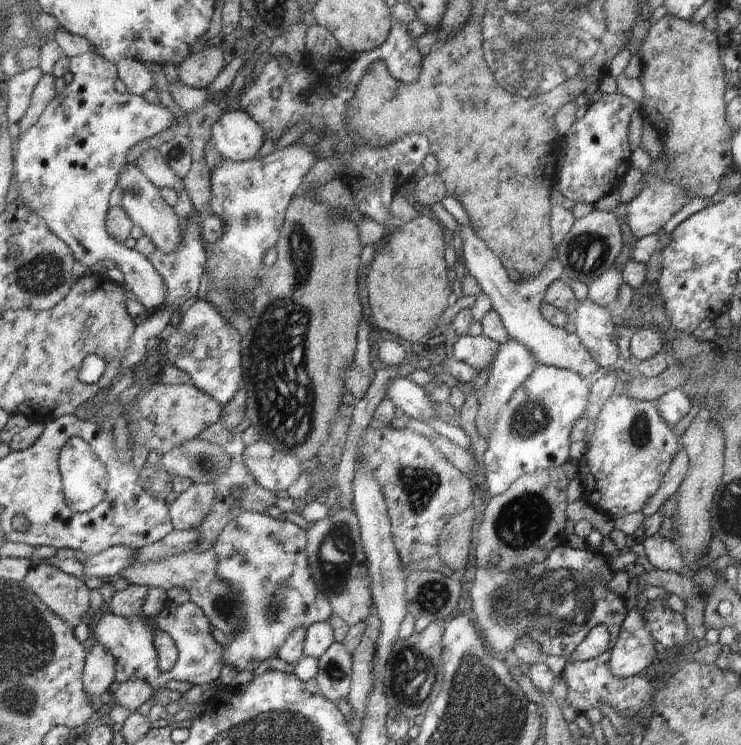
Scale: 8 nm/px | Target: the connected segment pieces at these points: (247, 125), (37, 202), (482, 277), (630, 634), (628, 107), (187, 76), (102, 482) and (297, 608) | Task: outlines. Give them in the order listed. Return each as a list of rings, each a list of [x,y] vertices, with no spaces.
[[[242,109],[226,111],[212,129],[214,148],[227,161],[251,161],[264,137],[264,128]]]
[[[97,51],[74,57],[70,70],[74,75],[73,82],[58,94],[39,122],[17,138],[14,172],[19,198],[29,211],[40,216],[47,223],[49,230],[71,248],[77,261],[87,267],[103,260],[113,261],[115,268],[121,270],[124,275],[128,288],[150,315],[163,308],[168,296],[168,288],[147,257],[135,249],[127,249],[127,246],[118,242],[109,233],[108,215],[111,211],[109,196],[118,187],[120,171],[127,164],[125,160],[127,152],[142,140],[171,128],[177,114],[175,115],[176,111],[173,108],[167,106],[166,101],[151,104],[140,95],[131,95],[128,92],[119,94],[115,90],[118,67],[107,58],[100,56]]]
[[[459,224],[459,237],[462,240],[462,262],[482,288],[482,292],[490,298],[492,310],[501,316],[501,321],[508,334],[520,341],[535,355],[538,362],[549,364],[559,369],[569,369],[587,382],[593,381],[601,368],[592,360],[589,352],[581,345],[575,334],[568,334],[561,328],[556,328],[545,319],[542,305],[548,287],[558,279],[564,280],[562,267],[558,261],[550,261],[539,277],[524,279],[523,282],[513,282],[509,278],[509,271],[502,261],[495,256],[489,246],[477,236],[477,232],[469,224]]]
[[[629,596],[629,608],[620,625],[614,646],[609,650],[607,667],[609,673],[617,679],[645,674],[649,667],[658,662],[660,649],[650,638],[644,621]]]
[[[619,93],[598,94],[588,105],[583,118],[573,122],[564,135],[565,154],[556,179],[556,189],[564,199],[593,205],[619,188],[630,168],[628,126],[636,106],[636,103]]]
[[[220,46],[195,49],[176,67],[180,82],[195,89],[207,89],[227,68],[228,57],[223,55]]]
[[[74,437],[64,447],[60,454],[60,474],[63,479],[65,499],[72,506],[73,511],[79,513],[91,511],[104,500],[107,483],[106,467],[85,440]]]
[[[256,513],[235,518],[219,535],[213,546],[220,560],[218,572],[248,605],[246,626],[224,646],[226,666],[249,671],[278,654],[296,627],[310,627],[333,616],[329,596],[312,574],[308,540],[301,526]]]

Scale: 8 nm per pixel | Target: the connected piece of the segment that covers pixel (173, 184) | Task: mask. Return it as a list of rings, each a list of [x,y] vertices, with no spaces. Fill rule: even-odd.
[[[159,148],[143,152],[138,158],[137,166],[159,189],[168,187],[177,192],[185,189],[184,180],[173,173]]]

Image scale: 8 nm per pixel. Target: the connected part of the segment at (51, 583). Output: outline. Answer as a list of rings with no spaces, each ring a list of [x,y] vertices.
[[[33,565],[24,583],[73,628],[81,624],[81,618],[85,618],[91,606],[91,590],[87,588],[81,576],[71,576],[55,565]]]

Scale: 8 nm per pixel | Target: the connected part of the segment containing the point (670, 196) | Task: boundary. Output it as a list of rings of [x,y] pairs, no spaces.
[[[660,180],[644,186],[625,206],[625,219],[635,239],[656,234],[691,197],[678,185]]]

